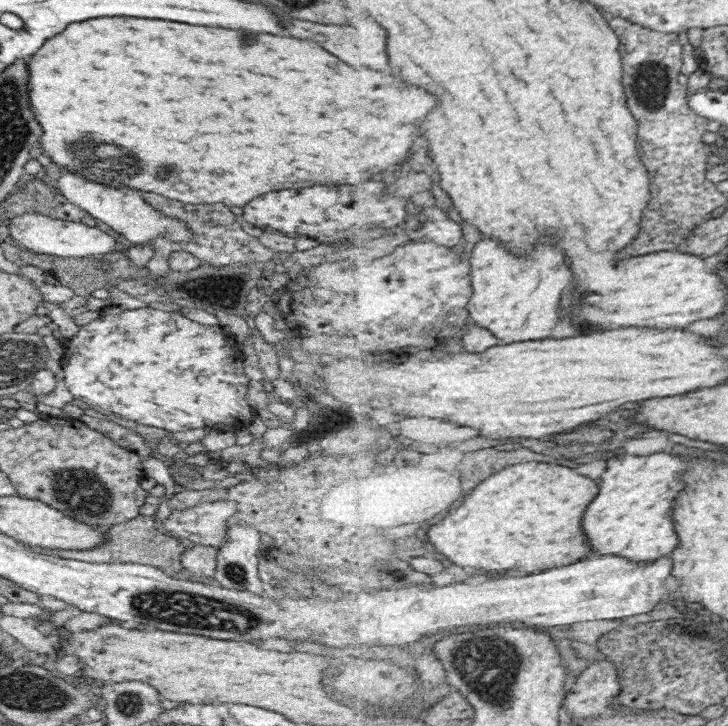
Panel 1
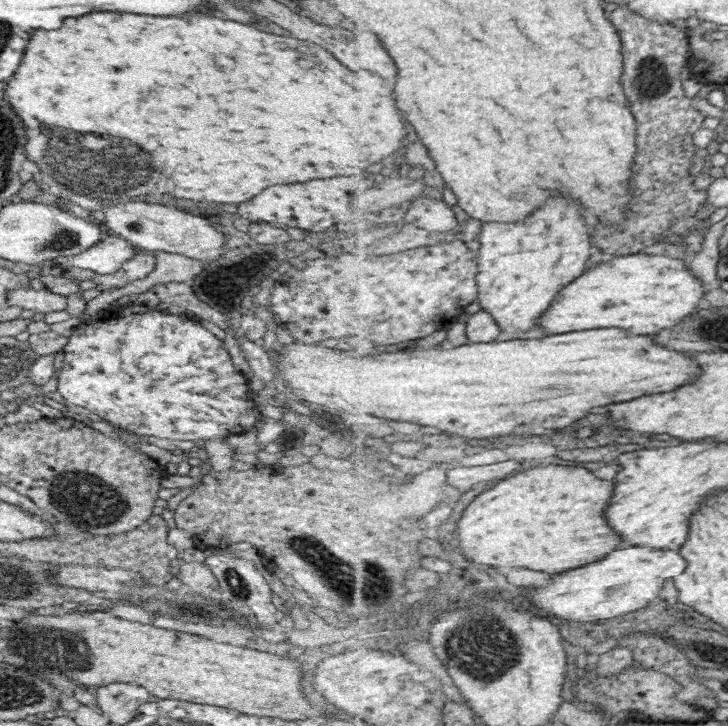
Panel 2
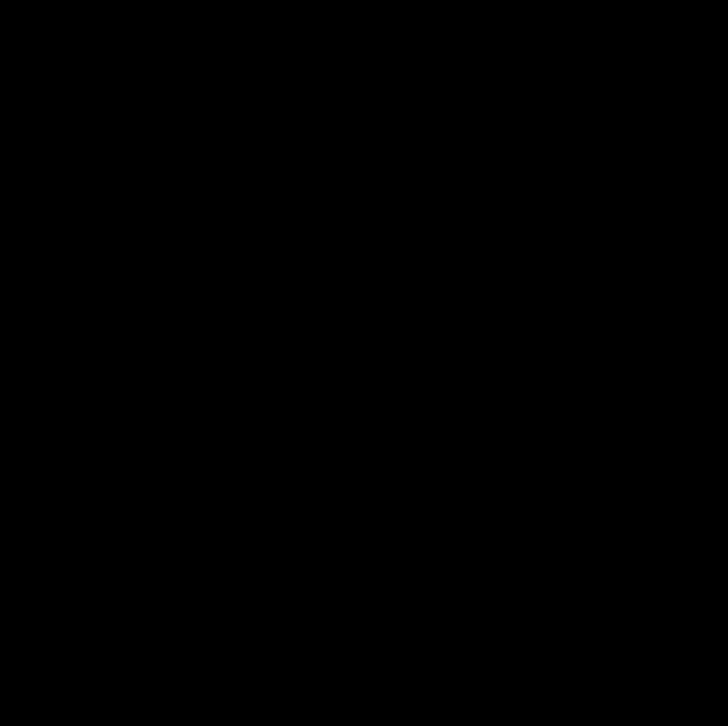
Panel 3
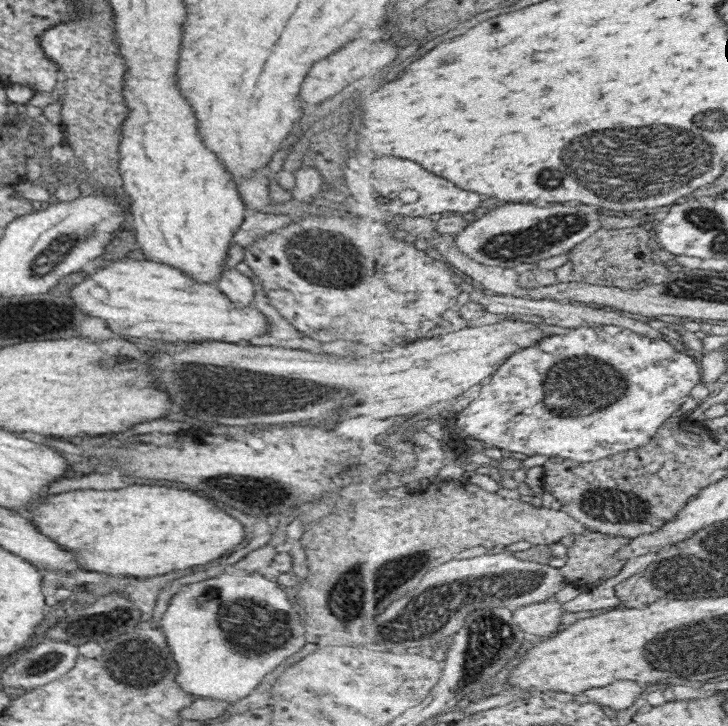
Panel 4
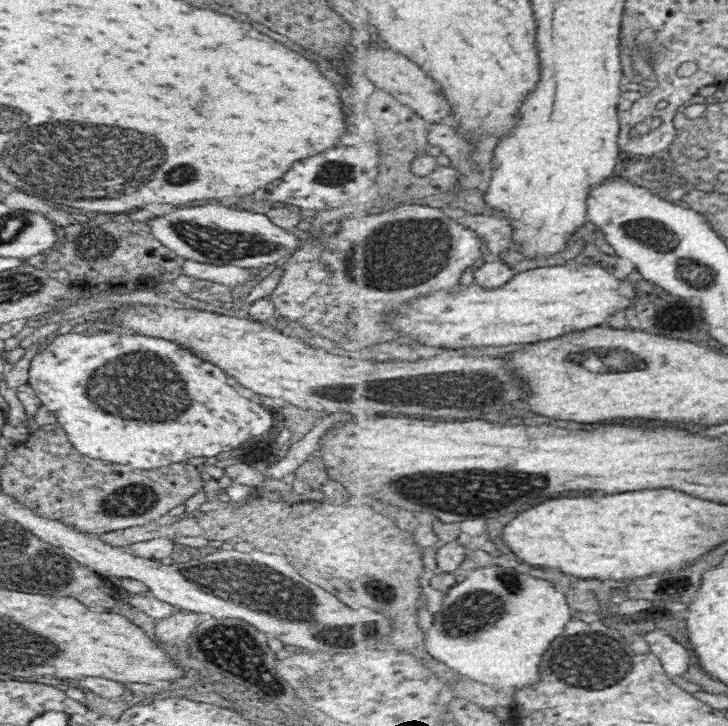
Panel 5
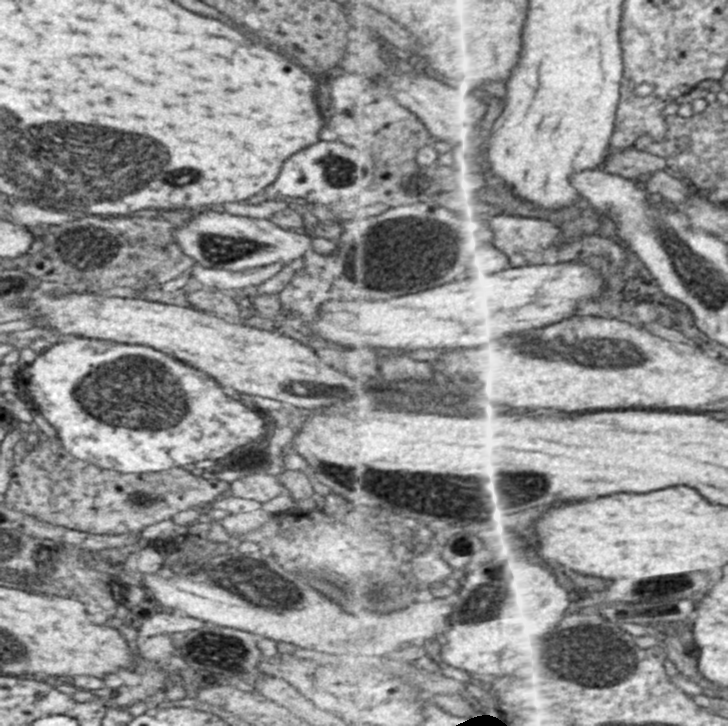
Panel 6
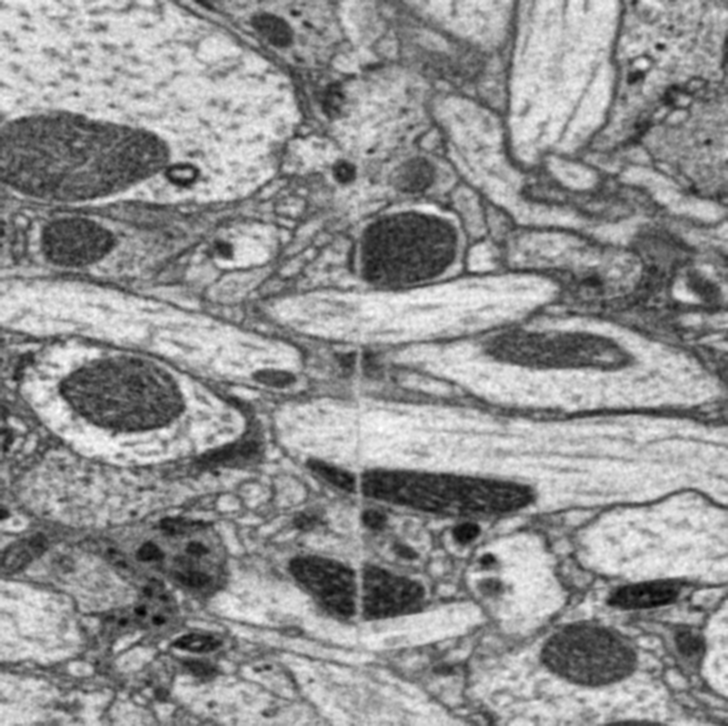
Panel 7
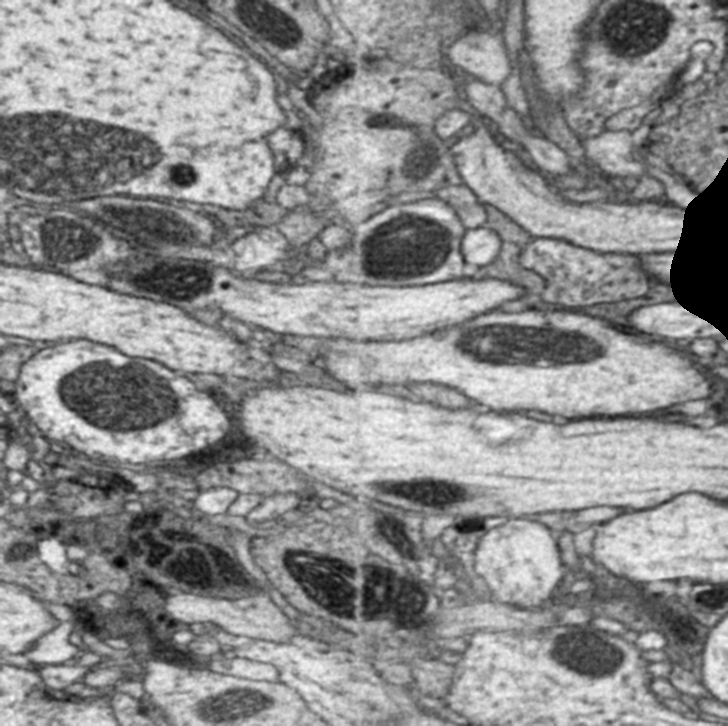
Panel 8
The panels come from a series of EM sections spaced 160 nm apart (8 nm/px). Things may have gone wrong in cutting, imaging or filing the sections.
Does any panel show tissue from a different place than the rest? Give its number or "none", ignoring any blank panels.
none

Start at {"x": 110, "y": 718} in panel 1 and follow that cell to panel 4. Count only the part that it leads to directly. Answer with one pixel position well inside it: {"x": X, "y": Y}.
{"x": 621, "y": 695}

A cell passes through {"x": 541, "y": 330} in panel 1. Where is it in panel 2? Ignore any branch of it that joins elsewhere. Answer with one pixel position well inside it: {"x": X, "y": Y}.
{"x": 523, "y": 266}

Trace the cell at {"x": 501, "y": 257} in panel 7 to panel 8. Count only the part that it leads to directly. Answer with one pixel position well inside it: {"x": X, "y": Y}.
{"x": 480, "y": 247}

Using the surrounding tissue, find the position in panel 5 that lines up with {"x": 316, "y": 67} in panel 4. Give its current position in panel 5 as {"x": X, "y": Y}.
{"x": 411, "y": 67}

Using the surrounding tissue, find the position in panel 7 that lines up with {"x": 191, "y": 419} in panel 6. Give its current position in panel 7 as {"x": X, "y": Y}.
{"x": 190, "y": 415}

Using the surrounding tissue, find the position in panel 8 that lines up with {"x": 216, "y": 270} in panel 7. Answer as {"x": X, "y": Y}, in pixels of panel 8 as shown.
{"x": 216, "y": 270}

